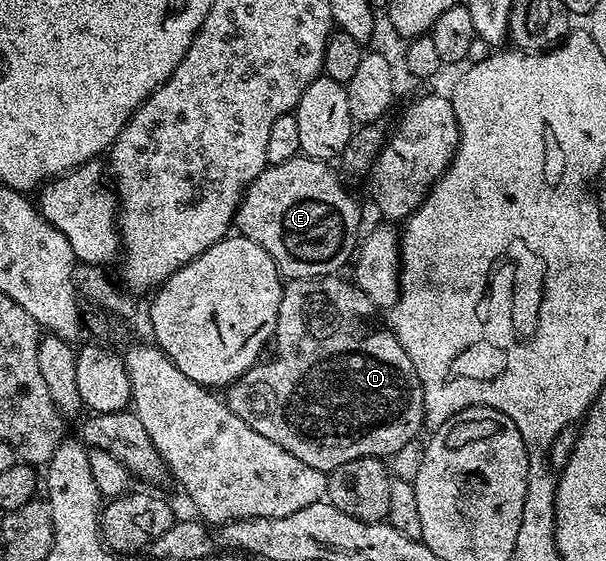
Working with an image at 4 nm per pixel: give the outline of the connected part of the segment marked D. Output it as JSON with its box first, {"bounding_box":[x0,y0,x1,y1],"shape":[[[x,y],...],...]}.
{"bounding_box":[224,276,426,472],"shape":[[[327,276],[325,278],[296,278],[287,281],[282,288],[282,299],[278,309],[277,333],[282,334],[282,351],[271,362],[263,361],[253,366],[247,374],[239,378],[225,391],[224,401],[248,428],[256,428],[260,436],[272,440],[272,444],[280,444],[284,452],[292,452],[296,460],[304,460],[304,464],[323,472],[340,468],[340,464],[348,464],[348,460],[357,458],[389,459],[389,454],[398,454],[421,430],[426,426],[426,413],[424,412],[424,388],[420,384],[420,376],[416,376],[416,364],[408,360],[408,352],[400,344],[400,340],[389,328],[383,330],[366,331],[366,317],[375,313],[375,306],[364,296],[364,292],[353,281],[342,279],[342,276]]]}

